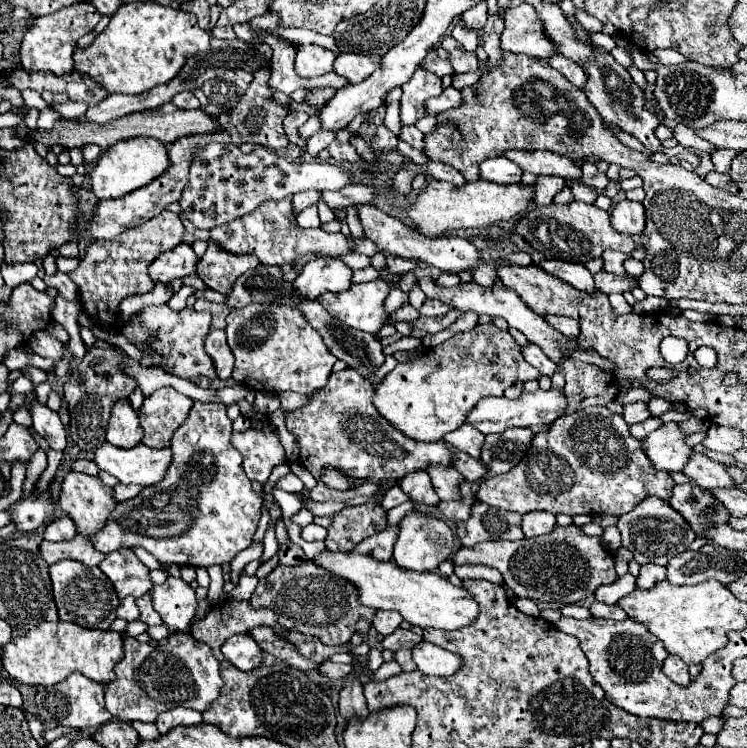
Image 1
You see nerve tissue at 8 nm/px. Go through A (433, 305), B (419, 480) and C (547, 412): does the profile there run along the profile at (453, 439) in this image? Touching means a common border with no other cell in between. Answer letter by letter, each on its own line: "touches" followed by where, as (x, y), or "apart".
A: apart
B: apart
C: touches (475, 428)

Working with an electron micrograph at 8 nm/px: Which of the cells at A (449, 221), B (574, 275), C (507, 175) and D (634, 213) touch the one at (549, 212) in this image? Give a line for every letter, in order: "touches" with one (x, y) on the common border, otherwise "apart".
A: touches (525, 212)
B: touches (564, 260)
C: apart
D: touches (615, 228)

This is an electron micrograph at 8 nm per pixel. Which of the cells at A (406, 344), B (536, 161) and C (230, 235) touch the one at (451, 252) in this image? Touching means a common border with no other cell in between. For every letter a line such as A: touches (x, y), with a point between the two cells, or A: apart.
A: apart
B: apart
C: touches (371, 242)

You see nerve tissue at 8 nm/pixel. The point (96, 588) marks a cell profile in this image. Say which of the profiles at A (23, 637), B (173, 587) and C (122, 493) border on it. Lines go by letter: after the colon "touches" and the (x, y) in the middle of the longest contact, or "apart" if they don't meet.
A: touches (83, 626)
B: apart
C: apart

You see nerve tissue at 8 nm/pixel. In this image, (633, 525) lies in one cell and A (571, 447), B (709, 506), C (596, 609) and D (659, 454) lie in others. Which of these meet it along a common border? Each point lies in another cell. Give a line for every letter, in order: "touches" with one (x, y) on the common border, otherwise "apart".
A: touches (642, 500)
B: touches (683, 517)
C: apart
D: apart

